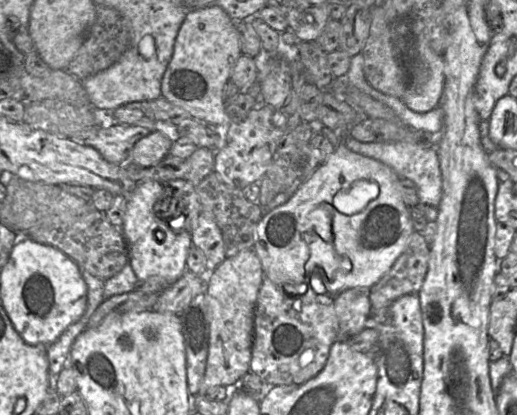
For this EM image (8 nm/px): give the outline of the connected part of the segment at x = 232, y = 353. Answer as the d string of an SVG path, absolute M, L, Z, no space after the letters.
M254 249L227 257L210 274L206 285L211 312L210 341L206 370L197 395L207 395L214 386L237 386L250 370L255 309L264 279L262 263Z

